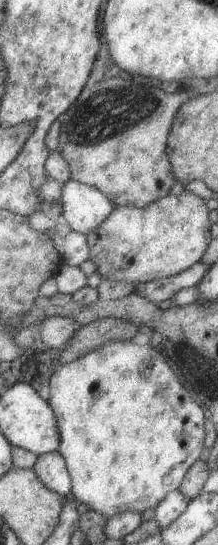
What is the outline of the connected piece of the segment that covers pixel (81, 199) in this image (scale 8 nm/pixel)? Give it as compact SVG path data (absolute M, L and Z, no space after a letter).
M73 178L64 184L62 205L64 206L63 221L70 225L71 230L87 236L92 230L101 226L116 207L101 189L76 181Z

